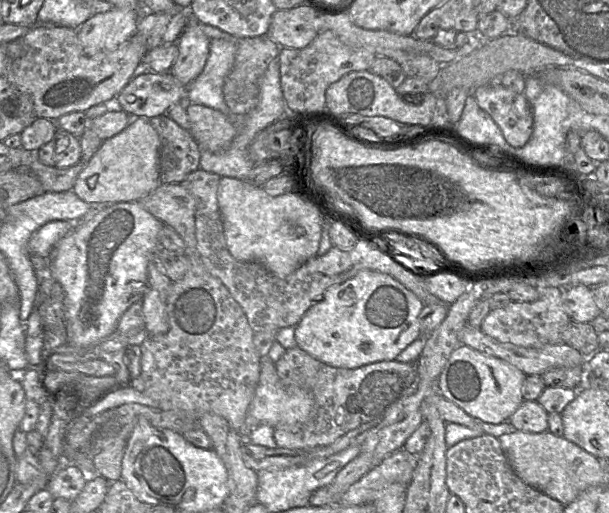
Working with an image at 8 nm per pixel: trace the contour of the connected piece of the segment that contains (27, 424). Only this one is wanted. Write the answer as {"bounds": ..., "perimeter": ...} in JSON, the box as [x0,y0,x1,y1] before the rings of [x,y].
{"bounds":[17,368,45,433],"perimeter":[[[28,368],[17,375],[25,392],[25,415],[20,422],[19,429],[24,433],[36,429],[40,405],[45,399],[39,383],[36,368]]]}

